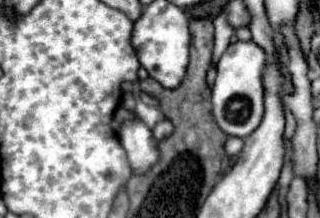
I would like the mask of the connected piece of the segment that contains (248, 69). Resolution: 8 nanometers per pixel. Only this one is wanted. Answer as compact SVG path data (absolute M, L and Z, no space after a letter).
M238 40L226 48L216 70L218 70L218 74L216 74L216 82L212 88L214 118L226 134L246 138L260 126L262 116L264 116L262 76L266 70L266 52L260 46L256 46L256 42L252 42L252 40L248 40L248 42Z

